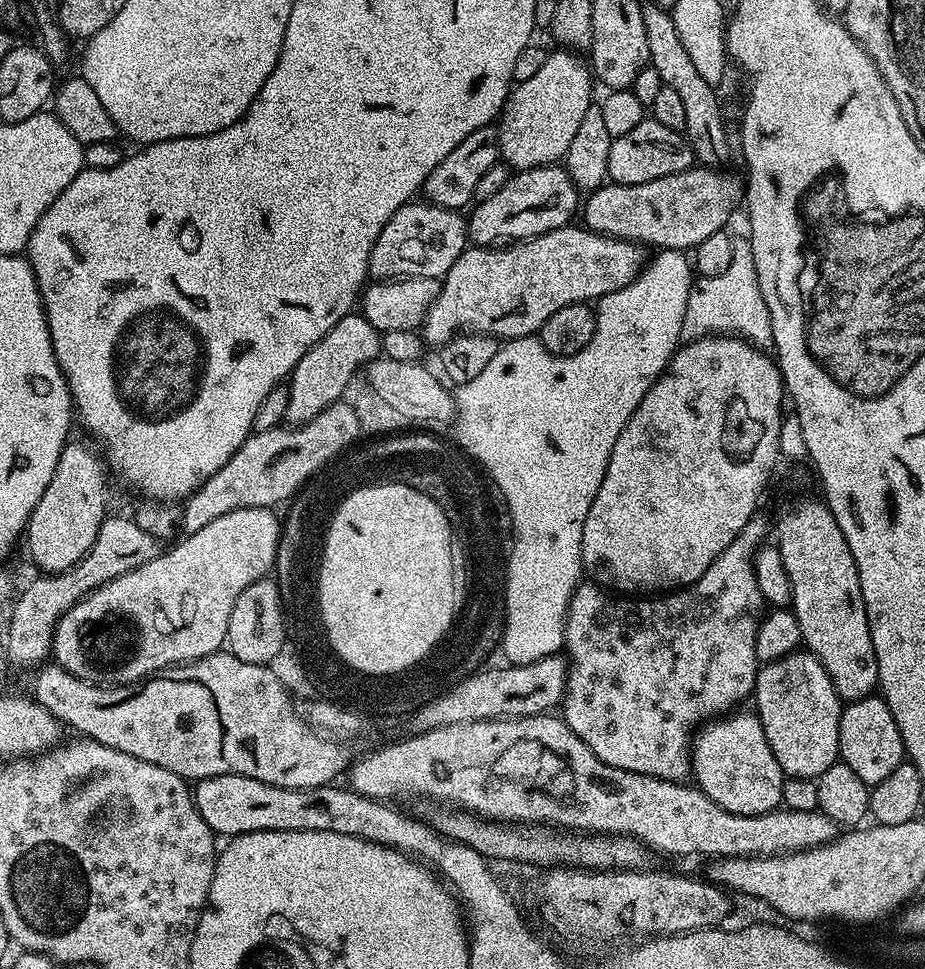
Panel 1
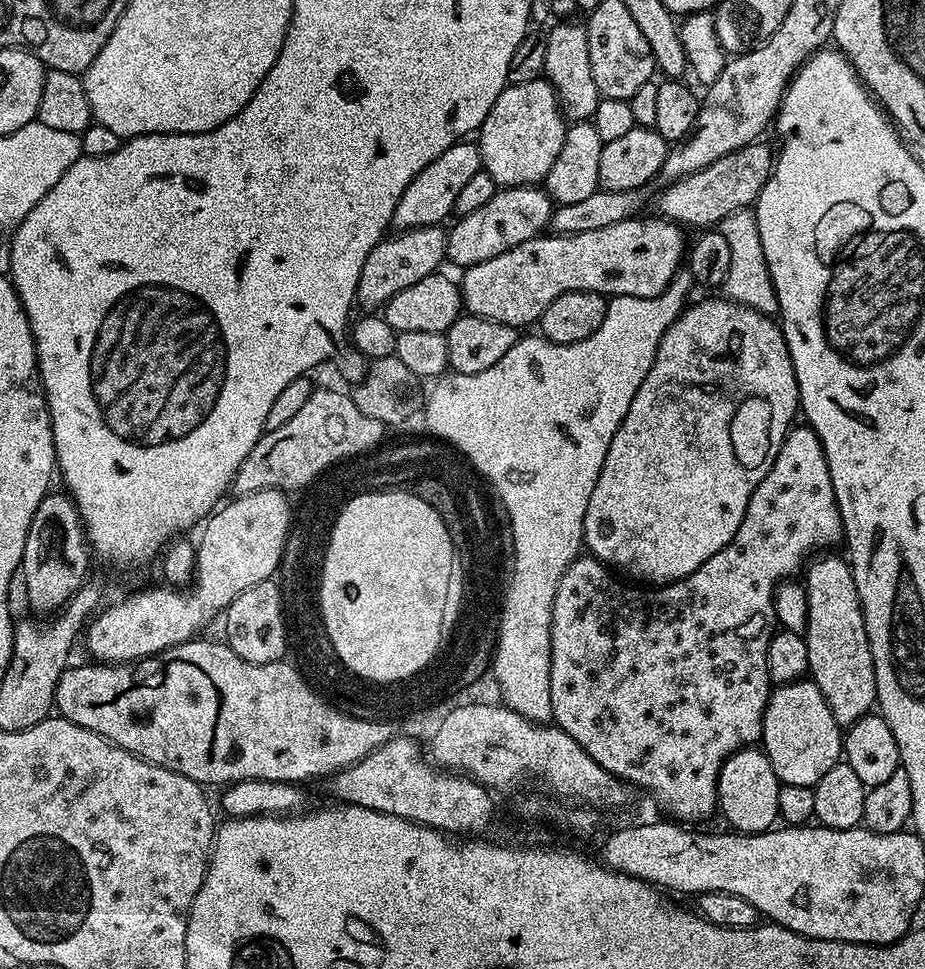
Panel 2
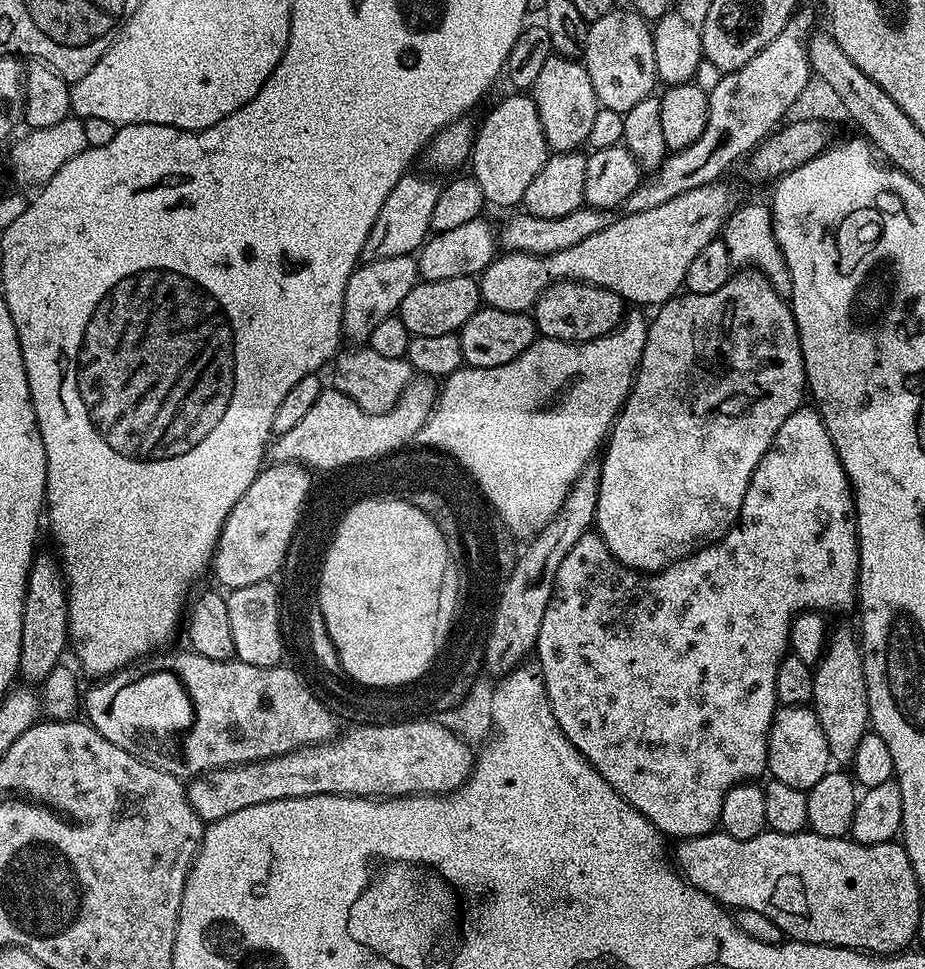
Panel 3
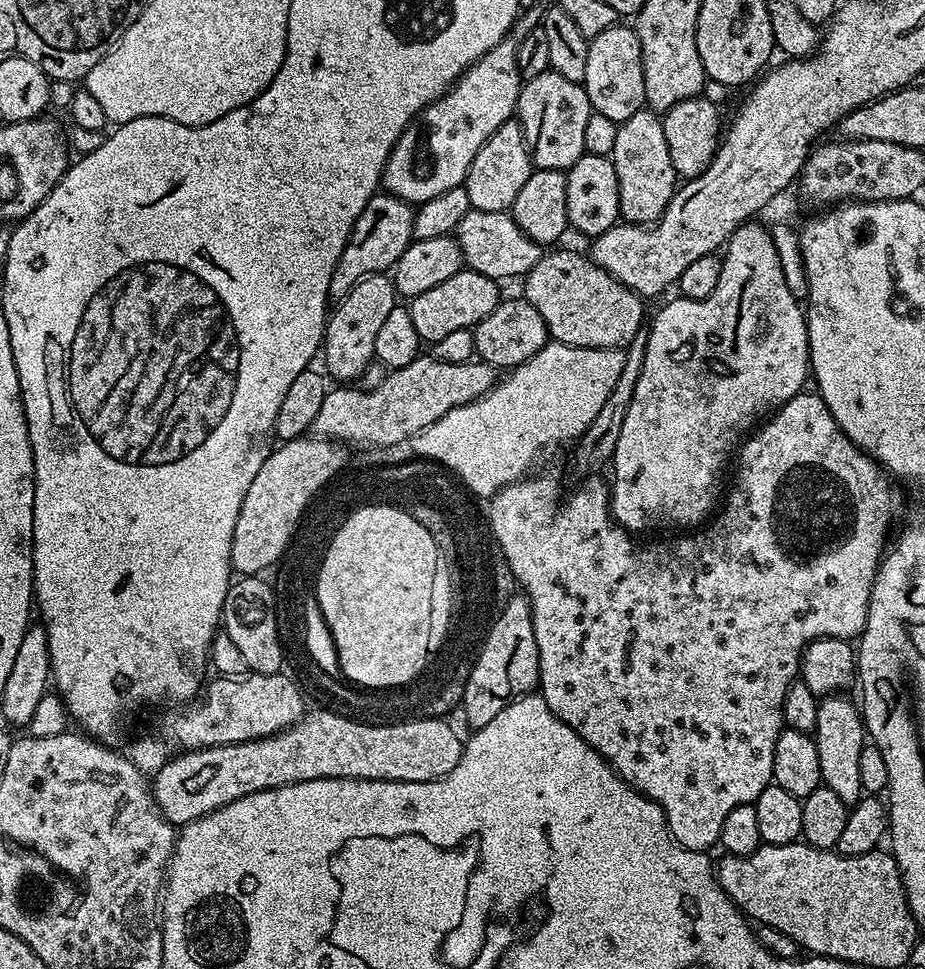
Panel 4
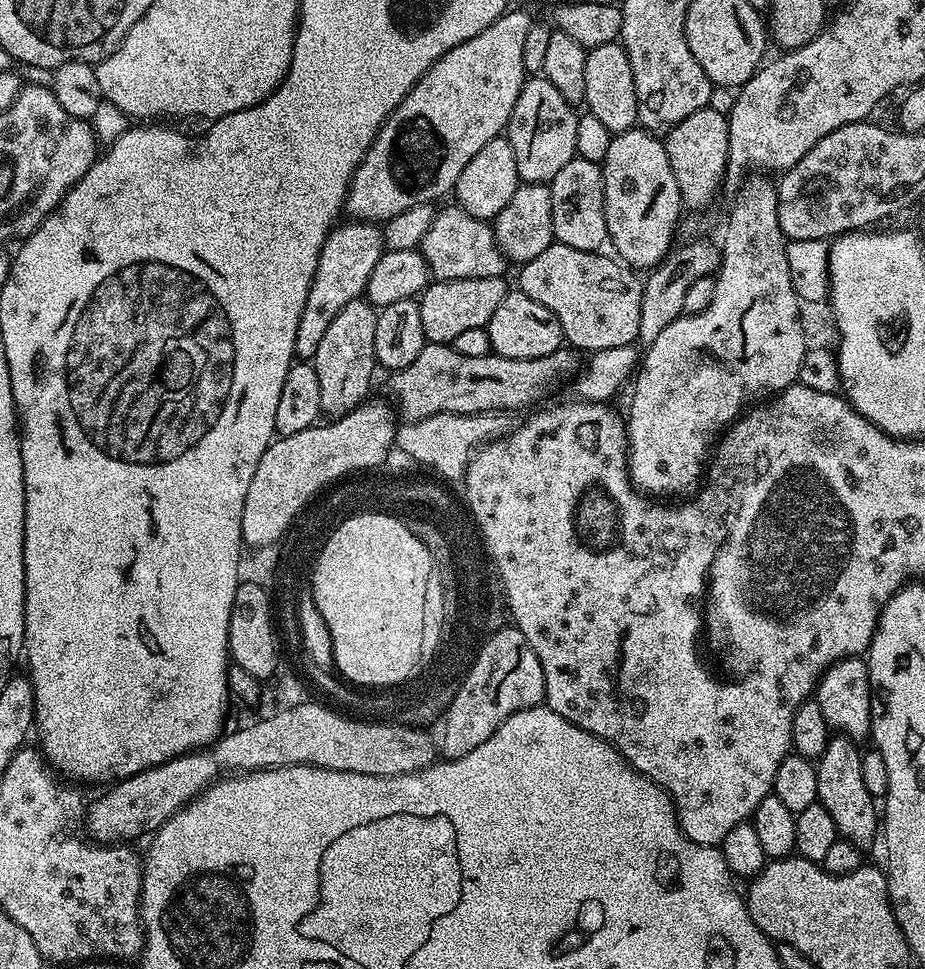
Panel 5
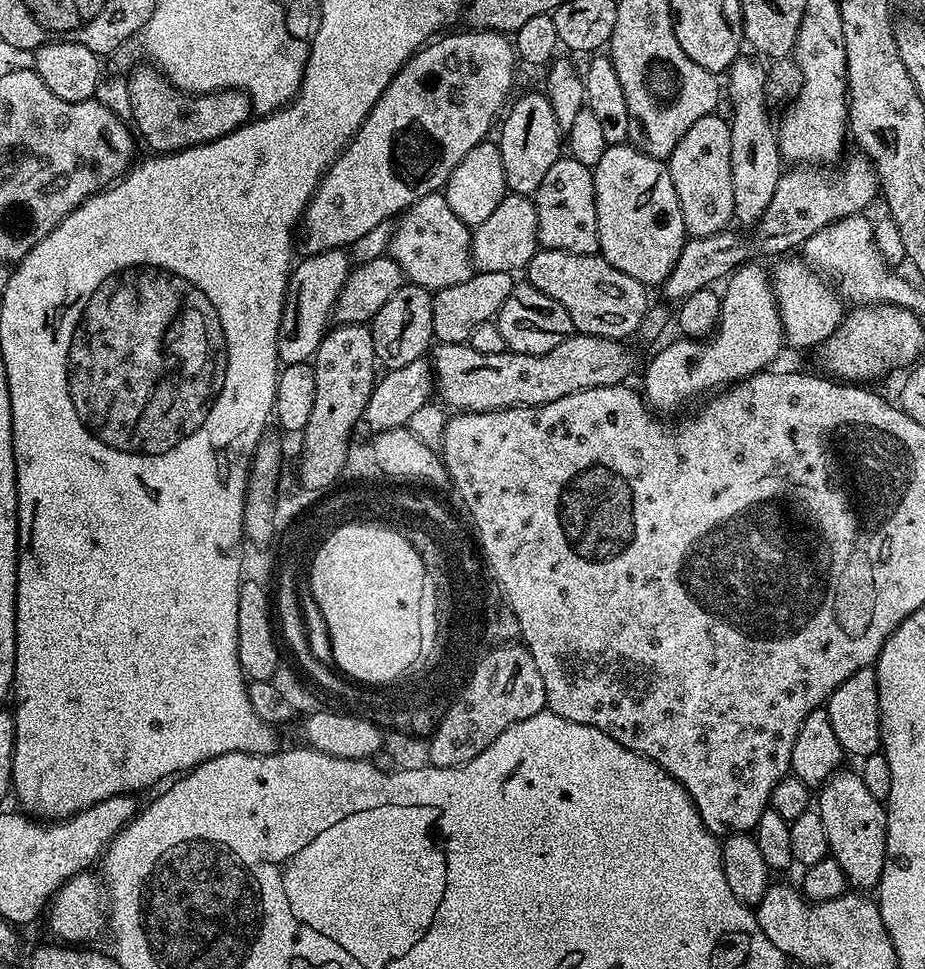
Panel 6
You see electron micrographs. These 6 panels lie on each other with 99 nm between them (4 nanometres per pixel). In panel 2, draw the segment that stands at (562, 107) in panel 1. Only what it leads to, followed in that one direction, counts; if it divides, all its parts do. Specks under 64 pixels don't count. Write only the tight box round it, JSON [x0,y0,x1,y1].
[478,79,566,188]

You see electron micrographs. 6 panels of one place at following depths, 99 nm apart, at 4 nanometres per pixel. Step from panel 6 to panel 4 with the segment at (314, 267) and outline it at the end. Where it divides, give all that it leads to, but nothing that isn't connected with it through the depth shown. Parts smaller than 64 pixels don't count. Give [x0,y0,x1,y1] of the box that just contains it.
[329,194,416,301]

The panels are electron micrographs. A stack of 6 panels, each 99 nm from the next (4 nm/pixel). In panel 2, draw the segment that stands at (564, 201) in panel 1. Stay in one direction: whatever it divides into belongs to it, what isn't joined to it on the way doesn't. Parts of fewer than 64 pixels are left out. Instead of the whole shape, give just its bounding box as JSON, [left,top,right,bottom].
[446,186,554,270]

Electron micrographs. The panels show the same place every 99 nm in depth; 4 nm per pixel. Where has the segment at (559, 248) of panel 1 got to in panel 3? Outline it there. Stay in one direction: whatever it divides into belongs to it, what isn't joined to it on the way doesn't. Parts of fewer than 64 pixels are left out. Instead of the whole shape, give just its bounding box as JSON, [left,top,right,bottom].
[478,182,738,312]

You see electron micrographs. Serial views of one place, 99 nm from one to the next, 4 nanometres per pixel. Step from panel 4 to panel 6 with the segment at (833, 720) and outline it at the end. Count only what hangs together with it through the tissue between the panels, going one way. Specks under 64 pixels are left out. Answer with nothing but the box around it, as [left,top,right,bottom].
[818,771,888,890]

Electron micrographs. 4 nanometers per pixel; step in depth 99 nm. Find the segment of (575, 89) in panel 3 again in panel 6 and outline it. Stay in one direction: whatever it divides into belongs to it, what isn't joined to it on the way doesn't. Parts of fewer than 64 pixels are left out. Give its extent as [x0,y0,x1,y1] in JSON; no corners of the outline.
[498,90,562,197]

